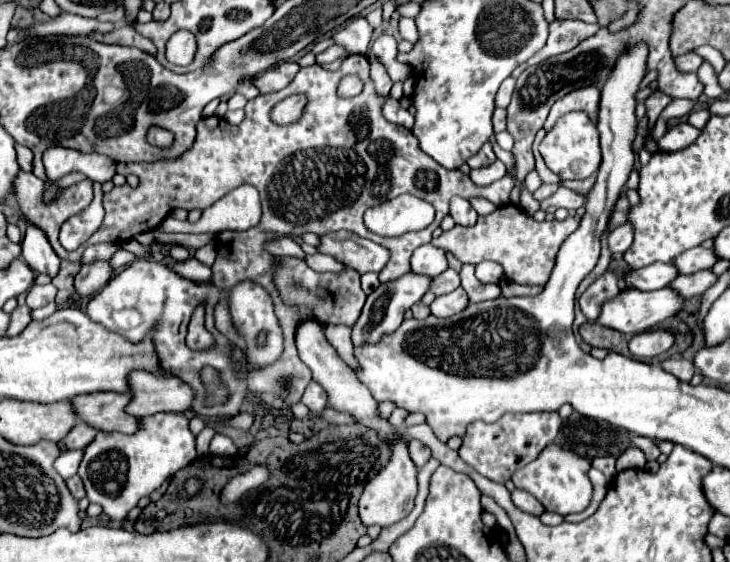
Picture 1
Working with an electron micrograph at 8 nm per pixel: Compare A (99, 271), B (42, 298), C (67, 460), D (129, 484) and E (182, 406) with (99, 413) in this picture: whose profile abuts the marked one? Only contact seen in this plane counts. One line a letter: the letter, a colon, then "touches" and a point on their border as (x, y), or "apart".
A: apart
B: apart
C: apart
D: touches (123, 432)
E: touches (127, 405)

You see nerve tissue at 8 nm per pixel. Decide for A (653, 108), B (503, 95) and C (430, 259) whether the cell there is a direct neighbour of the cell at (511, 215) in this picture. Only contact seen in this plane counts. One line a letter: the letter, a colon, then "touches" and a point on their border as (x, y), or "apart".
A: apart
B: apart
C: touches (438, 246)

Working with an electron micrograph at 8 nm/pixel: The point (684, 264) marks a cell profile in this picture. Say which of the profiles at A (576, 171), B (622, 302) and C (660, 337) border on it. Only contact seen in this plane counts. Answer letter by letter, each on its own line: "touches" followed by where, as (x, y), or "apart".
A: apart
B: apart
C: apart

